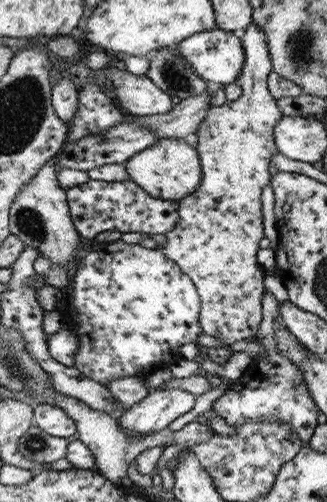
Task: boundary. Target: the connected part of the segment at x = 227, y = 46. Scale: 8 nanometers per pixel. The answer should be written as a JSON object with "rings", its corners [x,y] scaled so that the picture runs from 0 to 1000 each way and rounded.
{"rings":[[[670,56],[596,66],[535,92],[541,108],[642,169],[719,167],[749,125],[737,78],[713,64]]]}

